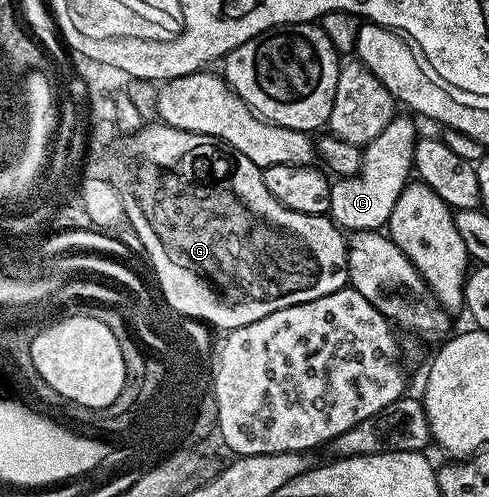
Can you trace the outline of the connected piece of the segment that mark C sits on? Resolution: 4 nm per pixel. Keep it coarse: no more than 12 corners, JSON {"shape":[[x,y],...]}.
{"shape":[[393,117],[360,174],[330,185],[342,231],[381,230],[414,173],[414,119]]}

